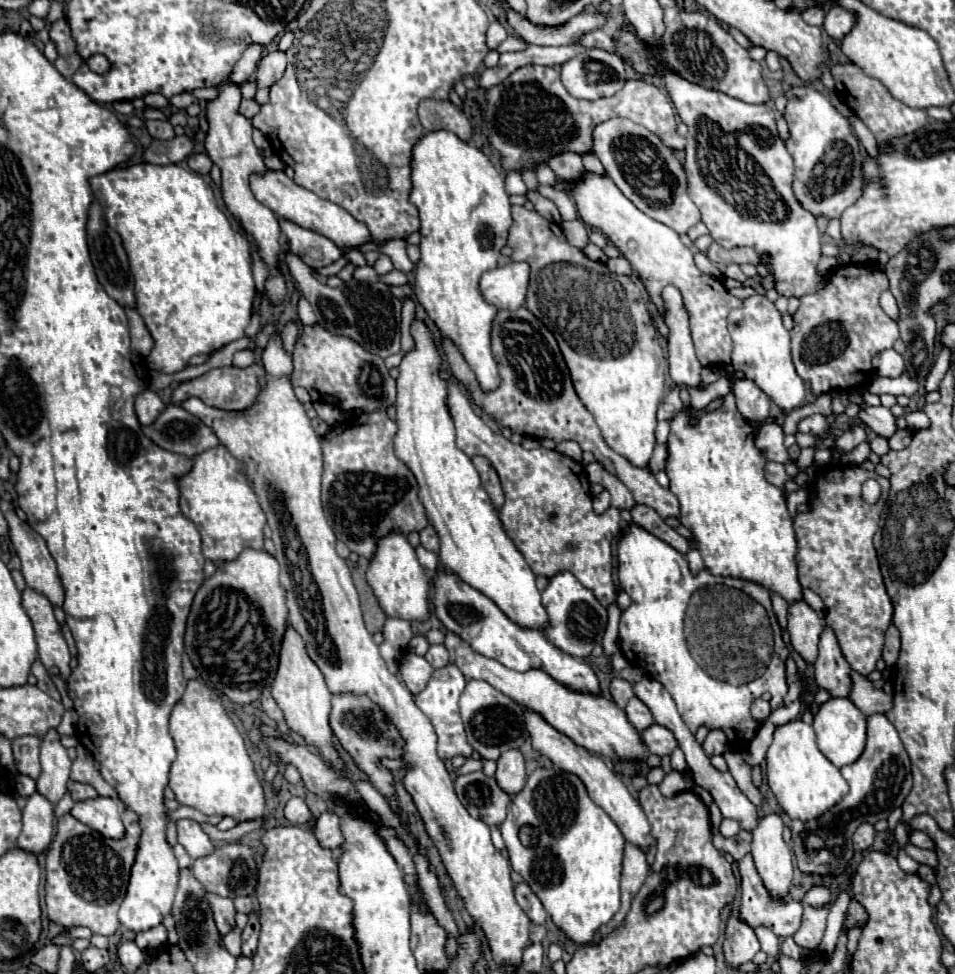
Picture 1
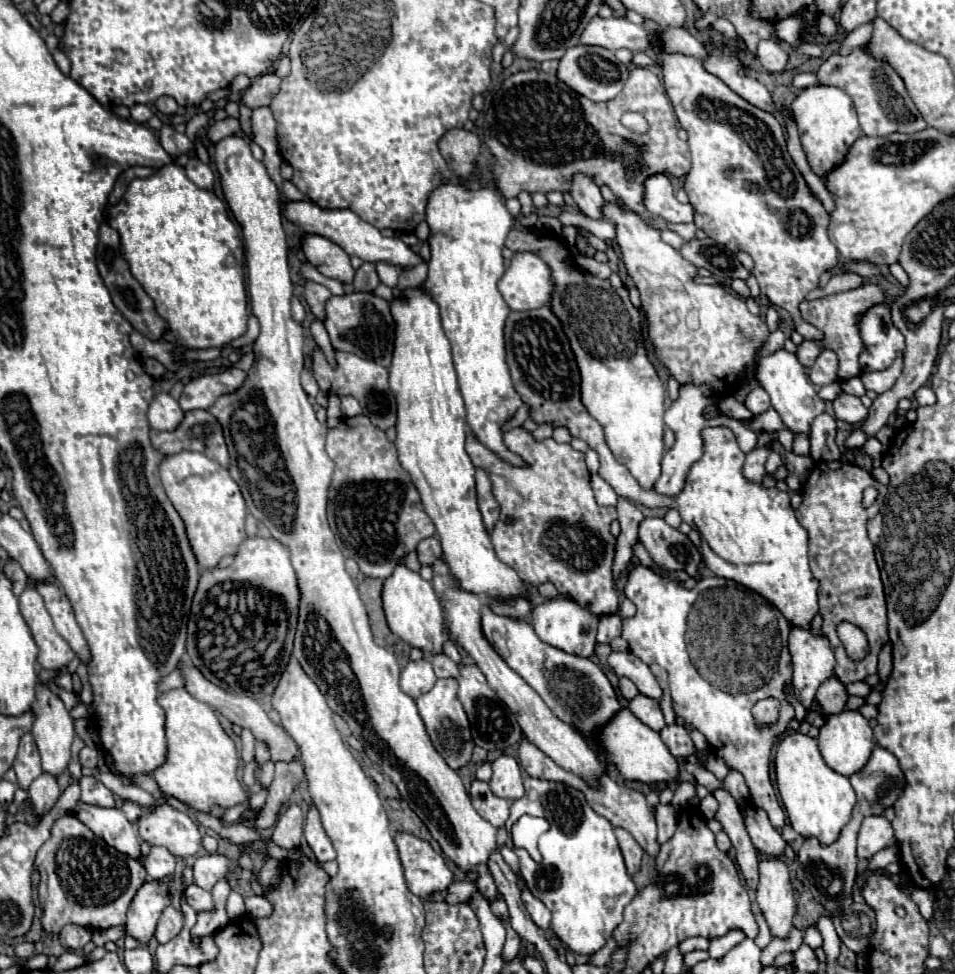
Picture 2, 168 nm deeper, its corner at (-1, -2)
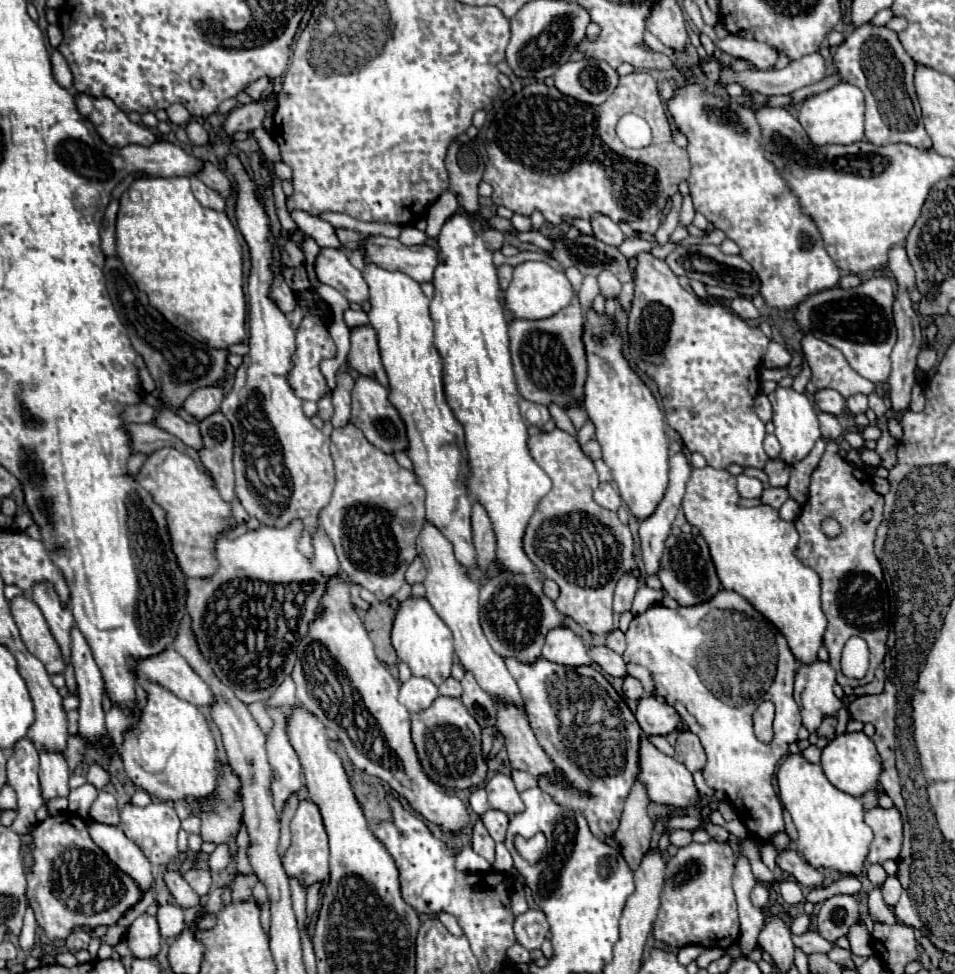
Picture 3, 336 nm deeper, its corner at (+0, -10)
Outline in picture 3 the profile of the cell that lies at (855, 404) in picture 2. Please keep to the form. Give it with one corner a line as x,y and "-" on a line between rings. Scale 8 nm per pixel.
830,388
818,390
814,394
814,400
816,400
816,404
818,404
818,408
822,412
828,412
828,414
838,416
838,418
840,416
846,416
846,398
840,396
840,392
830,390

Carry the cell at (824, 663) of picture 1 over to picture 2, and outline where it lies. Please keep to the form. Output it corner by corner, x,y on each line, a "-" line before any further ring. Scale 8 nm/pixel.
831,676
829,680
825,680
825,684
821,684
821,688
817,690
817,700
815,700
815,710
821,712
823,716
833,716
839,714
847,702
847,692
845,692
845,684
841,684
841,680
837,680
837,676

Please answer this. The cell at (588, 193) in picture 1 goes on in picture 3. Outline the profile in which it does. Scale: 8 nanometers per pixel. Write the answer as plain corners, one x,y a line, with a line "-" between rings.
640,252
636,256
638,264
634,268
634,300
632,300
632,308
630,308
630,316
628,316
628,332
630,332
630,354
634,358
634,362
638,364
640,370
644,370
656,384
658,384
658,392
662,396
662,402
664,402
664,412
666,412
666,418
668,418
668,424
680,434
680,438
684,440
684,446
688,448
688,452
700,452
708,464
712,468
726,468
730,464
740,464
740,466
752,466
752,468
760,468
764,470
766,462
770,460
764,452
764,436
766,436
766,430
764,430
764,422
756,416
756,412
752,410
754,406
754,398
758,394
758,370
760,370
760,362
762,362
762,356
766,352
766,346
768,346
768,338
762,334
760,328
754,328
754,326
748,326
740,316
736,316
730,308
722,306
720,302
710,302
710,300
702,300
698,298
694,292
688,292
684,290
680,284
678,284
678,276
668,268
668,264
656,256
652,256
650,252

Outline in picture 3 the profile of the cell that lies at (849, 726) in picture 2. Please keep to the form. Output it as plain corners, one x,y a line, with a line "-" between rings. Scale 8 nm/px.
844,732
828,742
828,746
822,750
822,770
826,778
842,792
860,796
866,790
876,788
878,776
882,772
880,766
880,754
874,746
874,742
864,732

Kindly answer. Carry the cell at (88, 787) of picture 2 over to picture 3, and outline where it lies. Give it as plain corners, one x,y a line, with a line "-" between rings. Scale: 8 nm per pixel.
98,792
98,798
94,800
92,808
90,808
90,818
102,824
112,824
118,826
120,824
120,810
116,806
116,798
108,792

